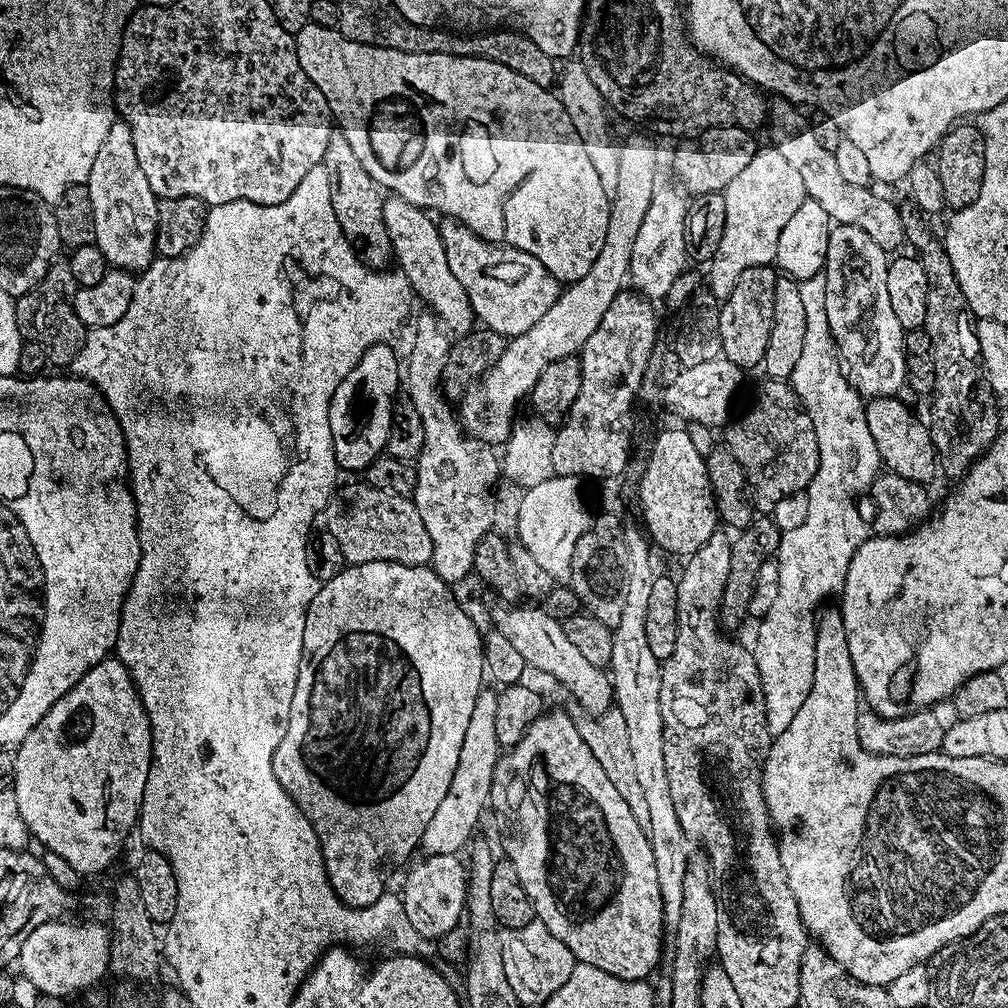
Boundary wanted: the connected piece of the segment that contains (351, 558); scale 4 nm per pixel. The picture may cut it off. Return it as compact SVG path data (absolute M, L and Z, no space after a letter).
M361 482L337 487L332 493L332 501L322 513L328 519L326 530L338 540L342 554L349 565L366 562L398 562L406 566L428 566L432 563L432 543L426 525L422 523L422 514L418 514L418 506L407 496L399 496L396 492L388 492L384 488Z

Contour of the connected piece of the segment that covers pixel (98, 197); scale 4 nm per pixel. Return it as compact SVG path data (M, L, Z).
M117 122L102 138L102 147L90 166L88 175L90 206L94 210L95 244L113 268L139 273L152 263L156 253L156 209L158 198L138 166L138 154L134 154L134 138L128 124Z

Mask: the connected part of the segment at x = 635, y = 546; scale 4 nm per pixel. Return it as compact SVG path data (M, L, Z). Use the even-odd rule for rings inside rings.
M627 523L624 527L623 537L626 540L626 552L628 564L627 572L627 594L625 607L622 610L619 626L613 629L614 638L613 653L609 664L610 679L613 687L613 697L617 708L626 723L629 731L630 750L633 751L633 761L636 763L637 779L641 789L645 792L645 799L649 805L650 826L648 828L649 840L654 850L654 864L657 867L658 886L665 889L668 884L668 874L672 873L674 866L679 867L684 860L686 846L688 846L681 823L678 822L678 814L675 813L674 801L671 799L670 782L667 781L666 764L663 757L662 745L662 716L661 716L661 661L651 653L647 645L646 637L646 615L647 607L650 606L651 587L657 578L656 570L652 564L651 543L645 531L637 524Z

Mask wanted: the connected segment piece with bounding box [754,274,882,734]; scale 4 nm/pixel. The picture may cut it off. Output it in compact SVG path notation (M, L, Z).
M822 274L818 276L818 283L823 304L808 304L808 288L800 288L806 310L806 343L790 383L814 422L820 465L806 489L810 502L806 522L781 535L780 547L774 555L778 560L778 594L770 614L759 621L754 645L766 694L768 729L774 734L786 730L792 716L810 694L814 682L818 609L827 596L835 592L837 595L843 589L850 562L858 546L870 535L870 529L860 517L856 499L871 489L882 468L878 446L874 446L866 422L865 401L850 383L832 336L826 316L826 278Z

